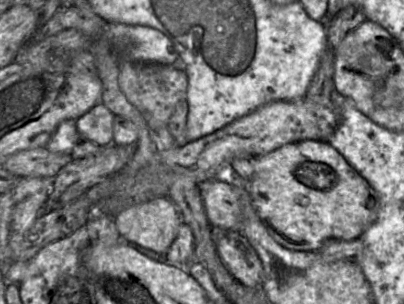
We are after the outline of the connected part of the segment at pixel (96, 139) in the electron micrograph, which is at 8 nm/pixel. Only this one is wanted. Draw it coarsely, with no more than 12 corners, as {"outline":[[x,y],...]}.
{"outline":[[98,103],[76,120],[93,143],[113,143],[114,116]]}

